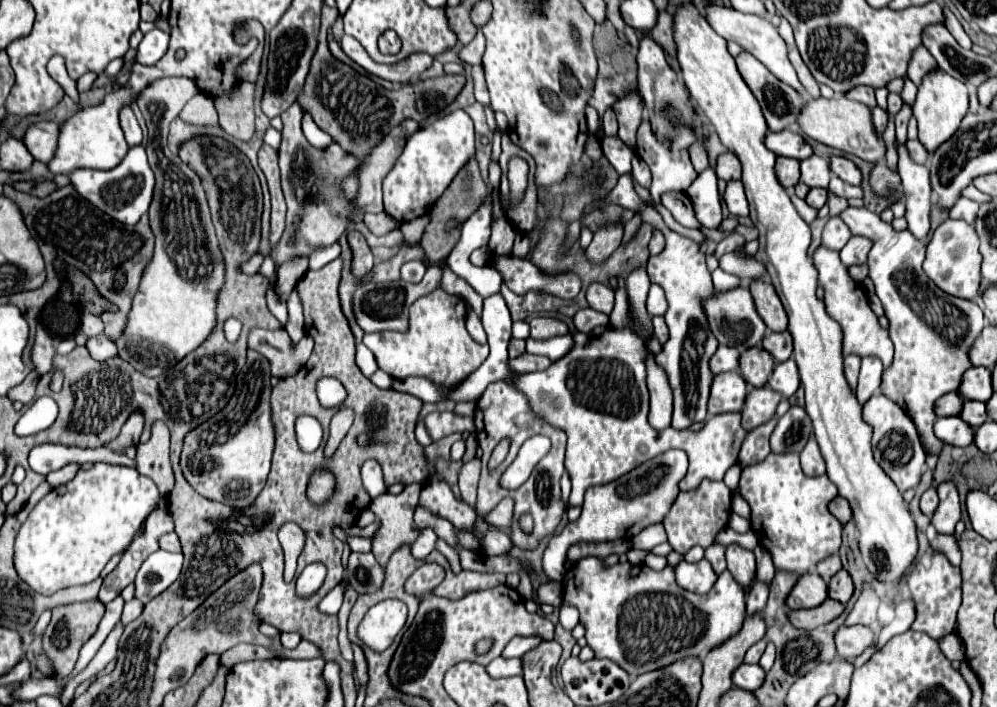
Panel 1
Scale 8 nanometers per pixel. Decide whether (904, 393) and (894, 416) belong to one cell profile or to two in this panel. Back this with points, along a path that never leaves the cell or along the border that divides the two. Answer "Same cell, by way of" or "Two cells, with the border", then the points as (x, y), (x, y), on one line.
Two cells, with the border (879, 393), (893, 400), (913, 420), (922, 448), (926, 454)

